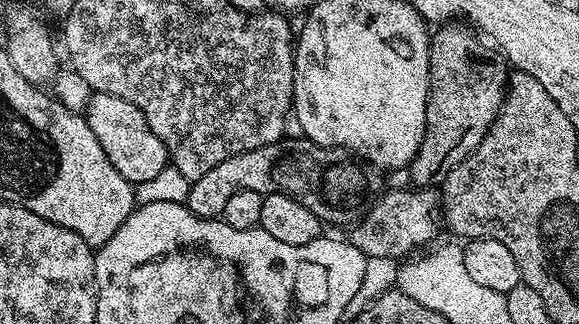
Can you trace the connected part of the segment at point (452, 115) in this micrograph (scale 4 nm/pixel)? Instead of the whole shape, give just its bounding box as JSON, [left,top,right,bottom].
[409,25,508,188]

